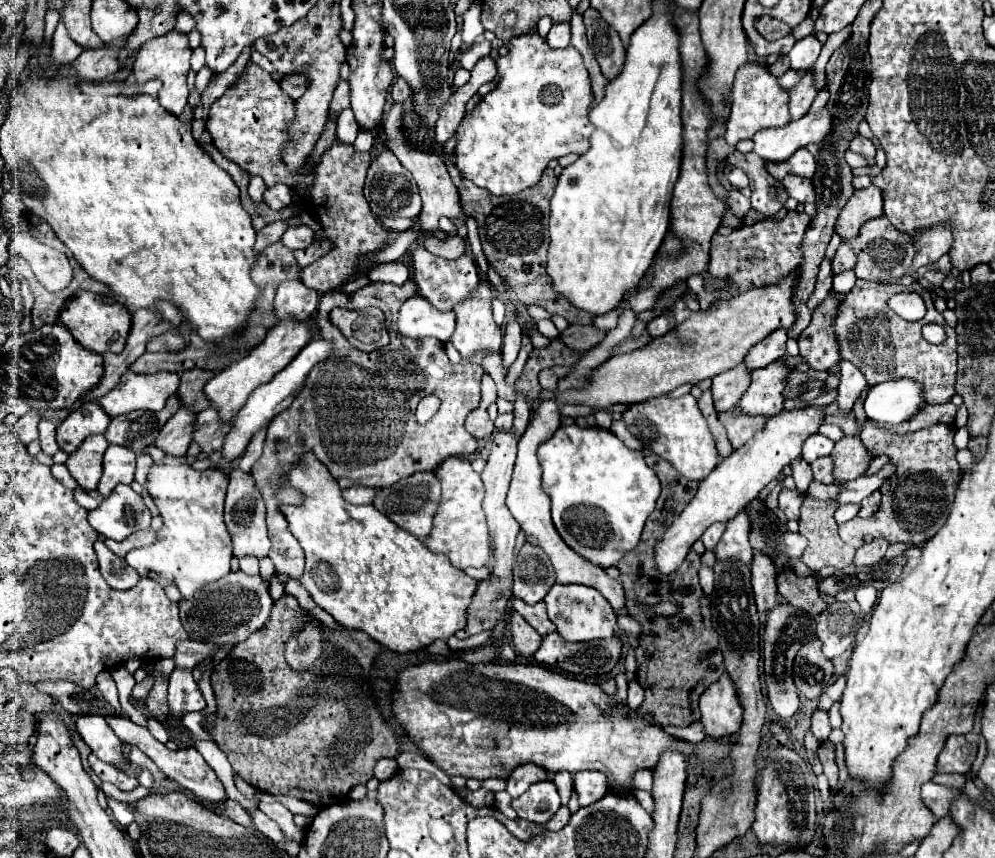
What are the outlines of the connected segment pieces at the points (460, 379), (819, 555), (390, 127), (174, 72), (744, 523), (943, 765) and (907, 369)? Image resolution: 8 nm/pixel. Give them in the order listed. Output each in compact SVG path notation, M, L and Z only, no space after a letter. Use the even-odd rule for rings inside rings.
M407 280L403 286L395 286L395 284L387 284L387 282L369 282L367 286L359 288L357 292L351 292L351 294L337 290L337 292L321 296L319 308L317 308L317 312L319 312L317 324L319 324L321 336L327 340L333 340L337 344L337 352L333 352L333 356L329 356L329 360L323 360L321 364L317 364L317 368L313 368L313 372L309 372L309 376L305 380L305 388L301 390L297 400L291 404L291 408L287 408L285 412L277 414L271 420L271 424L267 428L263 454L251 470L255 486L259 488L263 500L265 500L265 506L267 506L267 530L269 530L269 540L273 544L269 550L269 558L275 566L275 574L283 574L293 580L301 580L301 574L303 574L303 562L305 562L303 550L301 550L299 542L295 540L295 536L291 534L283 512L279 510L281 502L301 500L299 492L295 492L289 486L281 486L281 482L279 482L281 474L289 468L289 464L293 464L293 460L297 460L297 456L301 456L301 452L313 450L315 456L319 456L319 460L329 468L333 478L337 478L341 488L351 488L351 486L387 488L387 486L399 482L401 478L411 476L413 472L437 470L443 460L447 460L451 456L469 456L477 450L477 446L479 446L477 440L465 430L465 418L469 412L473 412L479 406L483 368L479 364L471 364L471 362L453 364L447 358L445 348L439 340L433 340L433 338L409 340L409 338L403 338L397 334L395 322L397 322L399 306L409 296L415 296L415 294L417 294L417 286L413 284L413 280ZM375 304L383 304L385 328L389 332L391 342L381 350L361 352L349 344L349 340L343 336L343 332L331 322L329 314L337 306L347 308L347 310L361 310L365 306L375 306ZM425 396L437 396L441 400L441 408L427 424L421 426L415 422L415 408L417 408L419 400Z
M805 496L799 518L799 534L809 540L801 560L811 570L821 570L823 566L851 566L855 548L839 538L833 512L825 512L825 508L821 508L821 500L809 500L809 496Z
M393 104L389 114L387 114L387 120L385 120L385 134L389 138L389 148L395 152L395 156L399 158L399 162L413 174L417 186L419 186L419 194L421 194L421 200L423 200L423 210L419 214L419 224L421 228L431 228L431 230L439 230L439 218L441 216L447 216L451 220L459 220L463 224L467 224L467 214L461 206L461 198L459 198L459 192L447 172L447 166L443 164L441 156L439 154L425 154L425 152L419 152L419 150L413 150L407 146L405 142L405 136L401 132L401 112L403 112L403 106L401 104Z
M171 30L165 36L153 38L149 44L145 44L145 48L141 48L141 56L137 56L137 60L133 64L133 78L137 84L145 84L149 80L161 80L163 82L163 88L159 92L161 106L175 116L179 116L183 112L183 108L187 106L189 58L191 58L191 50L187 44L187 34Z
M739 512L733 520L727 522L727 530L715 548L717 562L739 560L745 566L749 566L753 558L753 548L747 536L749 536L749 518L745 518L745 514Z
M949 736L937 758L937 772L965 774L971 770L975 756L977 756L975 740L969 742L967 736Z
M857 280L855 288L849 294L845 294L845 298L839 302L833 324L841 360L853 362L865 374L869 386L893 380L897 376L909 376L923 384L927 404L951 402L955 394L955 374L957 374L957 334L935 310L933 302L927 302L927 314L919 322L911 324L899 318L887 306L887 300L899 292L917 292L925 302L931 300L931 294L925 292L919 282L913 282L911 286L899 286L899 284L869 284L867 280L865 282ZM929 322L939 322L945 328L947 340L941 346L933 346L923 340L921 328L923 324Z

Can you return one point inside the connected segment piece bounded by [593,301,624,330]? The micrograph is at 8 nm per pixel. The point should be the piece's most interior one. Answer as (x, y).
(608, 321)

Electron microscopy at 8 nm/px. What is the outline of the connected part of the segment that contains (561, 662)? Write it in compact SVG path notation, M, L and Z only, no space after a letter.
M551 632L543 638L539 650L535 652L535 662L545 664L553 670L561 670L567 674L577 674L577 676L597 676L597 674L607 674L615 668L621 656L621 646L623 642L615 636L613 640L591 640L591 642L567 642L563 640L557 632Z

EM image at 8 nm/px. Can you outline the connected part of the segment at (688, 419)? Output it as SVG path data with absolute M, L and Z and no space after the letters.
M663 394L645 402L627 404L621 420L637 440L643 440L645 430L645 448L671 462L689 480L703 480L717 466L713 436L703 414L697 408L697 400L693 398L693 394L683 394L679 398L669 398L667 394Z

